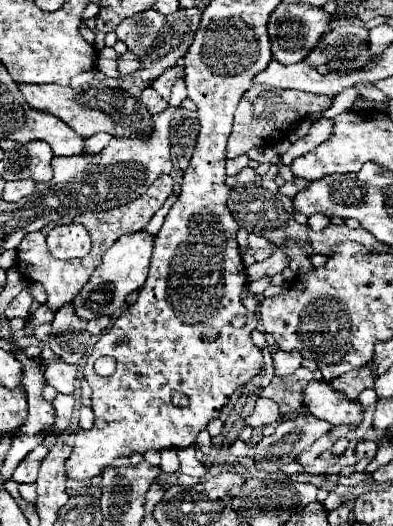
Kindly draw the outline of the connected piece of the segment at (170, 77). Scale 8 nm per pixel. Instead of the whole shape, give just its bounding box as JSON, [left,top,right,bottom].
[152,66,180,100]

